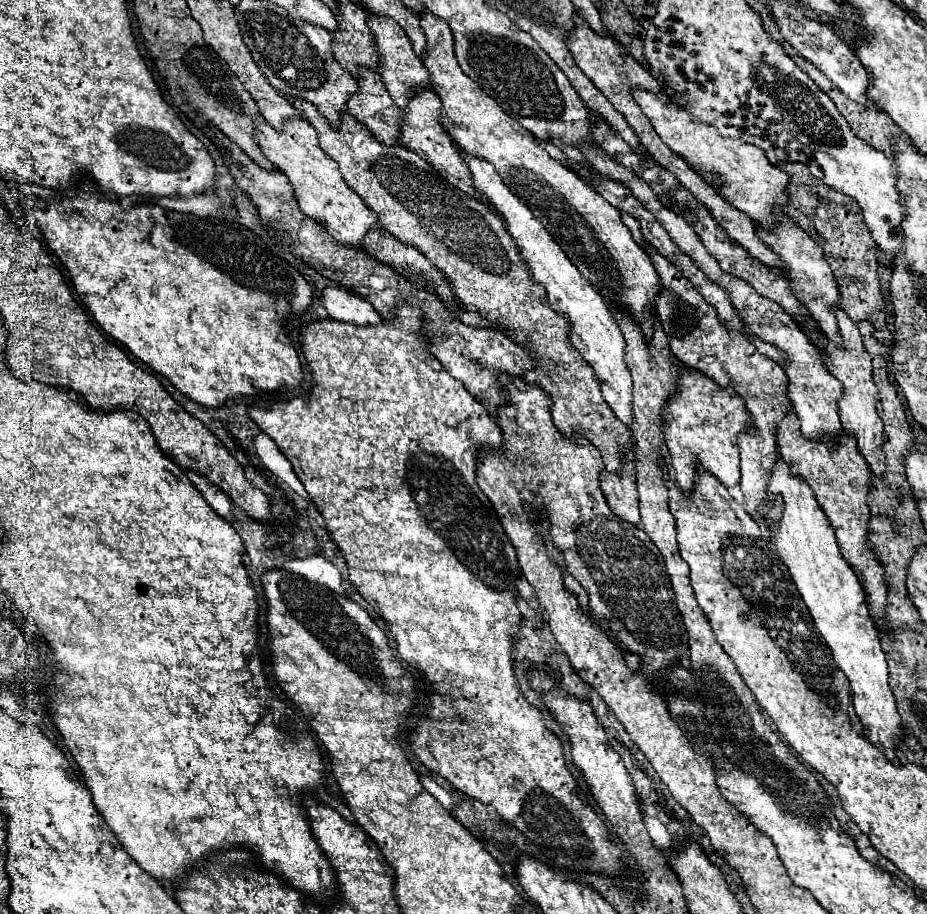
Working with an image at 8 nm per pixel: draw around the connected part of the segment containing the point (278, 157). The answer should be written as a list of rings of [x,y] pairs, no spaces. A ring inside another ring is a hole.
[[[257,115],[253,139],[263,155],[291,181],[301,213],[319,221],[329,231],[329,235],[333,235],[333,239],[341,241],[343,245],[361,249],[363,235],[369,227],[377,225],[377,217],[373,217],[373,213],[363,205],[361,197],[353,195],[353,191],[345,185],[339,175],[339,165],[321,151],[317,131],[297,117],[289,117],[277,131],[261,115]]]

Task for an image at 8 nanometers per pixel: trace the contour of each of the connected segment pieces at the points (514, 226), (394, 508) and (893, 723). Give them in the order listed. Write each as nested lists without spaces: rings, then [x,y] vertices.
[[[459,149],[463,161],[467,163],[469,171],[471,171],[471,181],[473,187],[477,191],[481,191],[483,199],[493,205],[493,209],[497,209],[497,213],[501,213],[505,227],[509,231],[509,235],[513,237],[523,261],[529,267],[529,273],[533,277],[533,281],[537,281],[539,285],[545,287],[547,291],[547,299],[549,305],[555,313],[561,313],[565,317],[569,317],[571,323],[571,331],[569,331],[569,341],[571,345],[581,353],[581,357],[593,367],[595,377],[601,383],[601,393],[603,399],[607,401],[607,405],[613,409],[613,413],[617,415],[617,419],[621,419],[625,425],[631,423],[633,419],[633,411],[631,411],[631,393],[633,393],[633,381],[629,377],[629,369],[623,361],[623,353],[625,353],[625,339],[611,315],[609,305],[603,301],[603,297],[581,277],[581,273],[577,271],[577,267],[569,261],[569,257],[561,251],[561,247],[557,245],[557,241],[549,235],[549,231],[541,225],[541,221],[537,221],[533,217],[533,213],[527,209],[527,205],[523,205],[509,189],[507,185],[501,181],[501,177],[497,175],[495,167],[487,161],[483,161],[481,157],[475,157],[471,153],[467,153],[465,149]]]
[[[397,301],[397,309],[391,321],[383,321],[377,325],[353,325],[343,323],[335,319],[319,319],[311,323],[297,323],[301,331],[301,349],[309,363],[309,369],[313,373],[313,385],[311,391],[303,397],[295,397],[291,401],[281,403],[269,403],[269,401],[255,401],[255,405],[249,409],[249,417],[259,425],[263,433],[267,433],[285,453],[285,457],[291,461],[295,475],[303,483],[305,491],[309,493],[311,501],[315,503],[317,511],[325,519],[325,527],[331,535],[331,539],[337,543],[339,551],[345,557],[347,569],[349,569],[349,581],[351,585],[363,595],[367,603],[373,605],[377,615],[387,623],[393,625],[393,637],[401,649],[397,649],[397,655],[409,665],[415,667],[417,673],[431,685],[431,691],[439,697],[429,699],[429,709],[425,713],[425,721],[417,725],[413,735],[409,735],[409,743],[413,747],[413,753],[419,757],[421,763],[431,765],[431,771],[437,771],[441,777],[445,777],[453,787],[479,799],[481,803],[489,803],[497,809],[497,813],[505,821],[519,821],[519,831],[535,841],[535,851],[539,851],[539,859],[557,871],[563,873],[597,873],[615,877],[623,873],[623,851],[619,845],[611,843],[607,825],[593,813],[593,809],[581,801],[577,781],[569,775],[565,767],[565,757],[561,749],[561,741],[551,735],[545,729],[543,715],[539,709],[531,707],[523,693],[517,687],[515,673],[513,673],[513,655],[511,655],[511,641],[513,633],[519,629],[519,609],[515,599],[517,589],[517,577],[519,577],[519,563],[513,545],[509,543],[501,521],[495,513],[489,499],[483,495],[483,491],[475,483],[475,465],[477,465],[477,449],[483,445],[499,447],[501,445],[501,429],[499,425],[489,417],[487,409],[481,401],[477,401],[459,379],[451,377],[443,365],[429,353],[425,337],[421,337],[421,309],[417,305],[409,305],[407,301]]]
[[[779,457],[773,465],[771,479],[767,483],[767,499],[773,501],[775,495],[783,497],[783,515],[777,521],[777,527],[769,533],[775,551],[781,561],[787,565],[819,633],[825,637],[837,667],[847,675],[853,691],[853,707],[863,725],[863,735],[871,745],[877,745],[889,759],[895,759],[897,739],[903,735],[901,717],[897,713],[895,697],[889,689],[889,673],[885,653],[875,629],[875,623],[869,617],[865,605],[865,589],[859,583],[855,571],[839,553],[835,541],[835,531],[829,525],[823,509],[819,507],[811,487],[791,473],[789,463]]]

